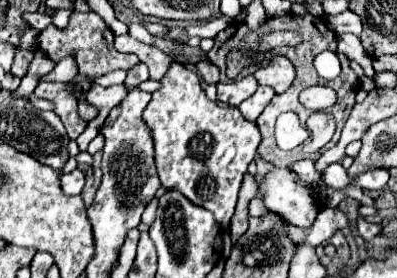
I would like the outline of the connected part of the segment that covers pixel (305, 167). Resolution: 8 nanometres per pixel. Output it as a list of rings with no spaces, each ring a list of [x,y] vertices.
[[[303,159],[303,161],[295,161],[293,165],[289,165],[291,171],[295,171],[305,183],[313,183],[317,181],[321,175],[317,173],[315,165],[313,165],[313,159]]]

